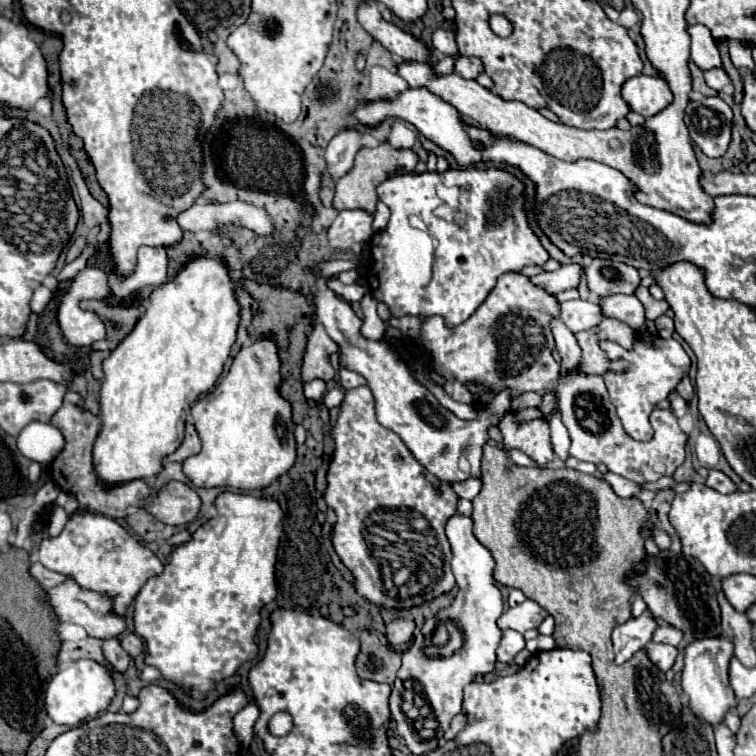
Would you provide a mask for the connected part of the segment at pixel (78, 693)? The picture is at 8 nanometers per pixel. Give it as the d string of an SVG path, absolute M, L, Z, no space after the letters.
M79 659L71 663L67 669L59 671L49 681L49 687L45 691L45 711L49 719L55 721L57 725L77 727L85 719L107 711L113 695L115 695L115 687L111 673L91 659Z

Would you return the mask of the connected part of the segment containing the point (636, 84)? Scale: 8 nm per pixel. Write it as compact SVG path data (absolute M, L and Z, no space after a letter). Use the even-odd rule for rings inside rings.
M659 75L631 77L623 85L621 95L627 101L627 105L631 107L631 111L635 111L643 117L653 117L655 113L665 109L665 105L669 105L669 101L673 101L669 85L665 85L665 79Z

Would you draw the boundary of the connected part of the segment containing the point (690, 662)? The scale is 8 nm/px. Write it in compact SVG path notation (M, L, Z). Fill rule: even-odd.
M727 637L697 639L685 647L685 667L683 667L683 693L689 709L709 725L719 725L725 721L729 709L737 705L735 693L729 685L727 669L733 657L733 643Z

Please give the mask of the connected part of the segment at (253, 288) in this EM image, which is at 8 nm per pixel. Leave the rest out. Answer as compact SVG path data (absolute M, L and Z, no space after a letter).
M243 279L241 281L243 289L259 303L257 313L251 321L249 331L259 337L269 337L277 343L279 349L279 359L281 359L281 387L279 393L283 399L291 403L293 409L293 423L299 425L307 417L307 399L303 395L303 381L301 381L301 361L305 355L305 345L307 345L307 335L311 333L311 315L315 313L313 303L309 303L301 293L293 293L291 289L283 287L269 287L269 285L257 285L255 281Z

